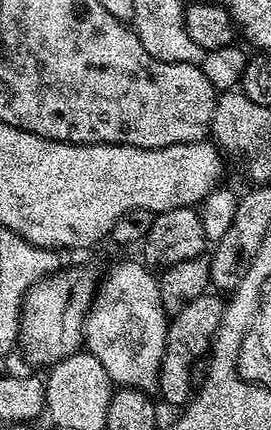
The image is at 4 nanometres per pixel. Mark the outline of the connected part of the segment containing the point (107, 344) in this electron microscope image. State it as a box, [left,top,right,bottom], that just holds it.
[83,262,170,392]

